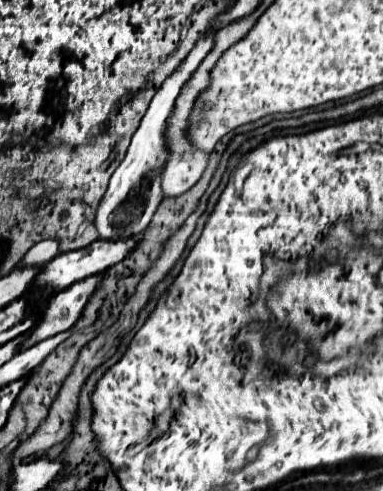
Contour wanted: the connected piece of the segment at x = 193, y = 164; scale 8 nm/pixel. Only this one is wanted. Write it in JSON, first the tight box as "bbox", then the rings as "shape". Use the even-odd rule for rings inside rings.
{"bbox":[162,127,210,197],"shape":[[[186,127],[186,133],[182,133],[182,143],[174,143],[174,147],[170,149],[170,163],[166,165],[166,171],[162,175],[164,195],[176,197],[196,185],[208,165],[208,157],[210,153],[192,145]]]}

